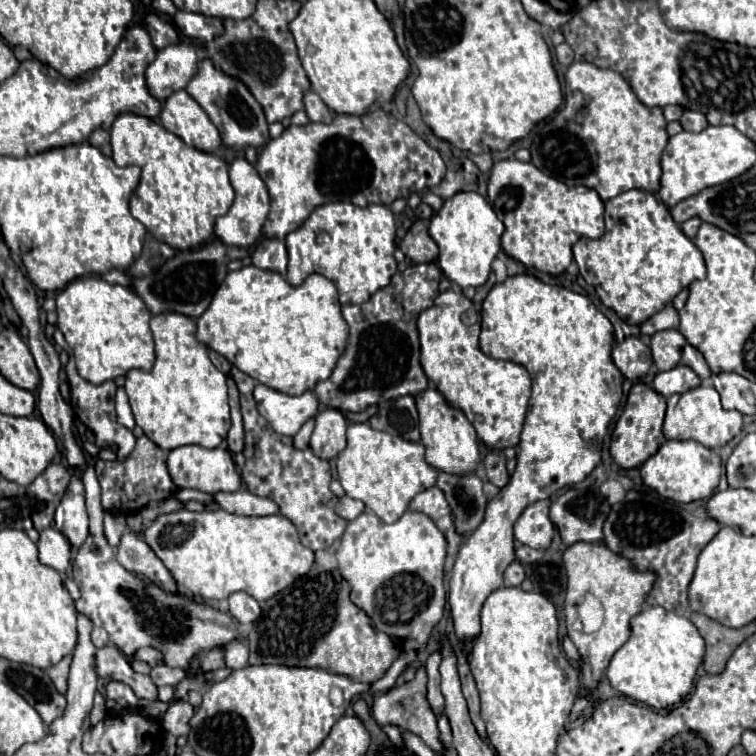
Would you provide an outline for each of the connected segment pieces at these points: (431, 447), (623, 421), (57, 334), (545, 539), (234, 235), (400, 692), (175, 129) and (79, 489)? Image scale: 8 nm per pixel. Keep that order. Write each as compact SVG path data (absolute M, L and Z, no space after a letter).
M426 388L414 398L420 414L420 432L422 444L426 446L426 462L438 470L454 470L454 474L466 474L466 470L476 470L480 462L478 436L464 412L450 406L436 388Z
M638 382L632 386L626 406L612 430L610 456L620 468L640 468L650 456L654 456L660 444L666 440L662 434L662 422L666 414L666 398L662 398L654 388Z
M56 327L53 335L53 341L56 345L61 347L68 353L70 360L66 364L66 374L68 374L68 382L70 382L70 392L72 392L72 410L74 414L94 432L96 436L96 446L98 448L110 448L112 444L118 444L118 454L116 458L118 460L126 460L130 456L130 452L134 450L134 444L136 444L136 438L134 434L124 428L122 424L116 422L116 412L114 412L114 394L116 394L116 384L112 380L104 382L104 384L90 384L86 382L78 372L76 372L76 364L74 364L74 356L72 356L72 351L69 348L63 333Z
M546 500L530 504L514 524L514 538L538 550L546 550L554 536L554 524L548 518L550 504Z
M238 156L232 164L230 164L230 184L236 192L236 198L234 198L234 204L230 206L228 214L216 218L216 224L214 224L214 234L218 236L218 240L226 246L240 246L240 248L250 248L258 242L260 234L262 234L262 224L266 220L266 214L270 210L270 196L268 196L268 190L262 182L262 178L258 178L258 172L254 170L254 166Z
M424 666L418 668L414 680L406 682L404 686L396 686L392 690L388 690L386 694L382 696L376 696L374 702L372 702L372 716L378 724L396 724L400 726L402 730L410 730L418 736L422 736L422 740L432 748L432 750L438 750L438 752L444 752L442 750L442 744L440 744L440 738L438 738L438 726L436 726L436 716L432 714L432 708L428 706L428 700L426 700L426 670Z
M186 90L174 92L162 106L160 124L182 138L188 146L202 152L216 152L222 146L218 128L212 124L208 114L186 94Z
M72 476L64 498L54 515L54 526L68 538L76 548L88 538L88 514L84 506L84 484L78 476Z

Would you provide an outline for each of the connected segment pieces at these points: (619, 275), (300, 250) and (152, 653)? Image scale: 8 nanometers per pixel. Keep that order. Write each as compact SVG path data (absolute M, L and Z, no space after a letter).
M628 190L626 194L618 194L616 198L610 198L610 200L606 202L606 232L604 232L604 236L600 236L600 238L596 238L596 240L580 238L580 240L574 244L574 260L578 262L580 274L584 276L584 280L596 288L596 294L600 296L602 304L608 306L608 308L612 308L626 324L636 324L636 326L642 324L642 322L646 322L646 320L648 320L650 316L654 316L656 312L660 312L666 304L670 304L670 302L674 300L674 296L676 296L682 288L688 288L694 280L702 280L702 278L706 276L706 266L704 266L702 252L694 246L694 242L692 242L688 236L684 236L684 232L682 232L682 230L678 228L678 224L672 220L668 208L666 208L660 200L656 200L654 194L644 192L644 190Z
M352 202L322 204L308 216L308 220L298 230L294 230L286 236L286 250L288 250L288 276L286 276L286 280L292 286L298 286L298 284L304 282L306 276L318 272L318 274L326 276L328 280L336 282L341 305L350 302L352 304L362 304L376 290L388 286L392 274L396 272L394 238L396 238L394 214L384 204L368 204L364 208L354 206Z
M138 648L134 654L132 654L134 660L142 660L142 662L148 662L152 668L158 666L158 664L164 664L164 656L160 650L156 648Z

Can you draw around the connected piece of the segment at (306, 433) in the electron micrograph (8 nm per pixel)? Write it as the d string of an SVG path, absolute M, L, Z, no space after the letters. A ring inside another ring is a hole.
M314 420L306 422L306 424L300 428L300 432L294 436L294 446L296 446L298 450L306 450L306 448L308 448L308 440L310 440L312 430L314 430Z

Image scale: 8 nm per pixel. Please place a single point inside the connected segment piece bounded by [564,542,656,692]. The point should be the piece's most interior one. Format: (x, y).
(610, 591)

